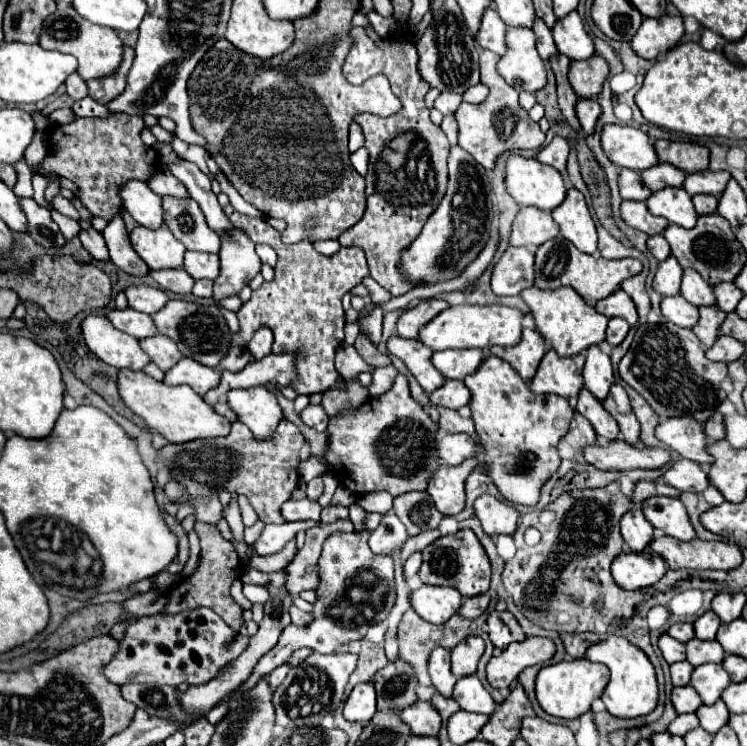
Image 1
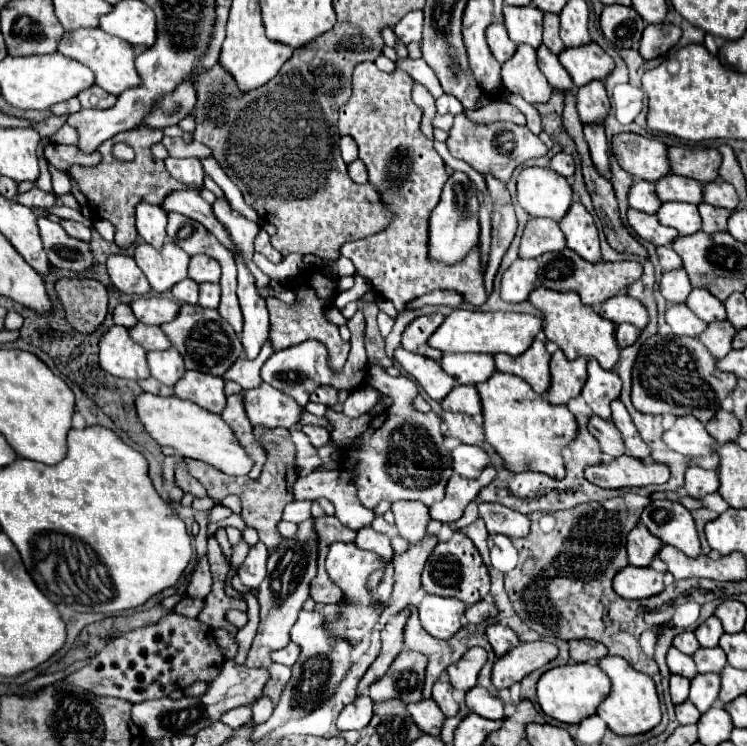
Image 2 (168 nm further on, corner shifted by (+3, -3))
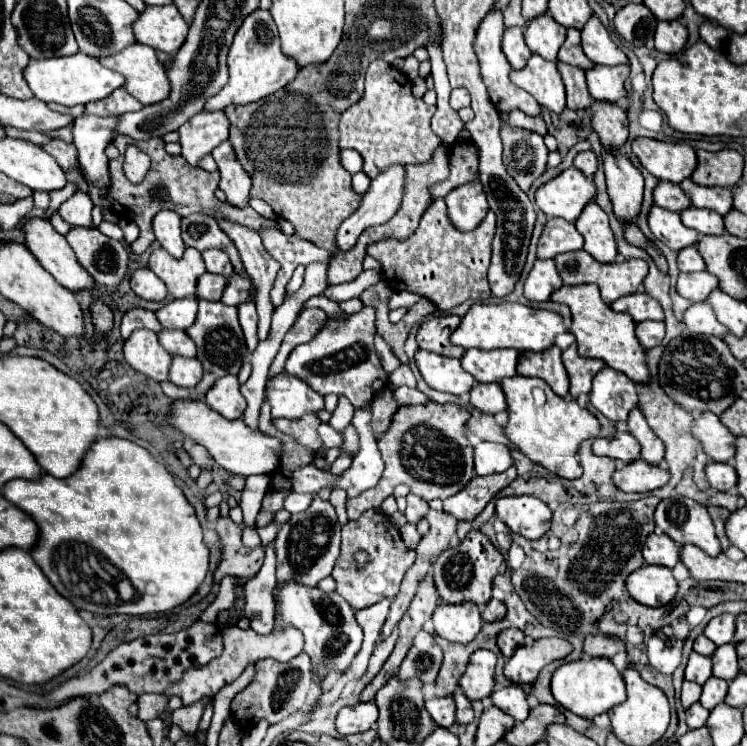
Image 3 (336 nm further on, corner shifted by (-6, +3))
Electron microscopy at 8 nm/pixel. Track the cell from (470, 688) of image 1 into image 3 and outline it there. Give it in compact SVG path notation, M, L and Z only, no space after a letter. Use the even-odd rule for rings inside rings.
M507 686L507 688L497 688L491 692L491 702L503 710L505 714L513 716L517 722L525 720L529 714L529 704L525 700L525 692L519 686Z

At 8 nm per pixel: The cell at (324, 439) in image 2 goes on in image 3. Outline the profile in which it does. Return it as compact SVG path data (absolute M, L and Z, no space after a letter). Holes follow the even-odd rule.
M329 424L319 426L319 436L321 436L325 448L333 448L333 446L339 448L343 444L343 436L337 430L333 430Z

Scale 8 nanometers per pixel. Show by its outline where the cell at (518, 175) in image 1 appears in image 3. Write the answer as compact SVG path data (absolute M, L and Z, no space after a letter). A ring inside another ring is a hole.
M571 166L549 182L541 184L535 192L535 202L547 214L547 218L559 216L575 222L585 204L595 198L595 192L595 184Z

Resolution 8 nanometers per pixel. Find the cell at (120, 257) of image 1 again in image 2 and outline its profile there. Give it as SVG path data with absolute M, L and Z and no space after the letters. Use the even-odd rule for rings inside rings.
M110 256L108 258L108 274L112 278L112 284L124 292L124 294L138 294L144 296L150 292L148 280L144 278L142 270L130 256Z

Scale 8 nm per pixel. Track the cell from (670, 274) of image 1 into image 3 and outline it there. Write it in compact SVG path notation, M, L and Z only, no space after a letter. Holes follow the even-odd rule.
M707 270L703 272L681 272L677 278L677 292L679 296L687 298L689 302L703 302L707 300L709 292L717 288L717 278L709 274Z

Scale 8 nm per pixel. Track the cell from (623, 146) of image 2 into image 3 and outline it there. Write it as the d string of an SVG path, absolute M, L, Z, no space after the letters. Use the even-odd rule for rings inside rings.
M639 136L631 142L631 150L643 168L647 168L659 180L681 182L691 176L697 164L695 150L681 142L661 142Z

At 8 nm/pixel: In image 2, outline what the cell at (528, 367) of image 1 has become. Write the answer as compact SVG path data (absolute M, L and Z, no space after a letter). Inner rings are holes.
M534 340L534 344L518 358L510 358L508 354L496 354L494 362L500 372L524 378L536 394L546 394L546 390L550 388L550 354L540 340Z

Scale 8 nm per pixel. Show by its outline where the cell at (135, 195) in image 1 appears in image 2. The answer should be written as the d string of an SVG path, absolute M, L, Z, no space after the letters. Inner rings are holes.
M140 202L136 206L136 228L138 234L154 248L160 248L166 242L166 210L160 206L152 206L148 202Z

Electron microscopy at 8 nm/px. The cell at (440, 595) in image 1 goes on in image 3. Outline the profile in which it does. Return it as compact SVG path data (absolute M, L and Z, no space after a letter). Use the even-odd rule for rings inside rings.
M441 602L433 612L435 632L451 642L471 642L477 632L481 630L481 614L477 604L461 602L461 604L447 604Z

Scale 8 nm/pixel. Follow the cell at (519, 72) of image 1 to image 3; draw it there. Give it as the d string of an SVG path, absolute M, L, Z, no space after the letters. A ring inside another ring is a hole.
M531 54L525 68L511 70L511 82L529 92L541 106L563 112L565 108L565 88L557 72L557 66L539 54Z

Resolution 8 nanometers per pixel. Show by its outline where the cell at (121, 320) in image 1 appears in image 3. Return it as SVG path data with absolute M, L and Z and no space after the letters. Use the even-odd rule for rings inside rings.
M163 328L157 336L159 336L159 344L165 346L167 352L181 354L181 356L195 356L195 344L183 330Z

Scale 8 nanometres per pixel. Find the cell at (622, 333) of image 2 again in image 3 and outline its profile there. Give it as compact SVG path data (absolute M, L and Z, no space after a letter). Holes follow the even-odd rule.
M649 320L639 322L635 326L635 334L637 334L637 340L641 342L643 348L653 348L665 336L665 324L663 322L649 322Z

